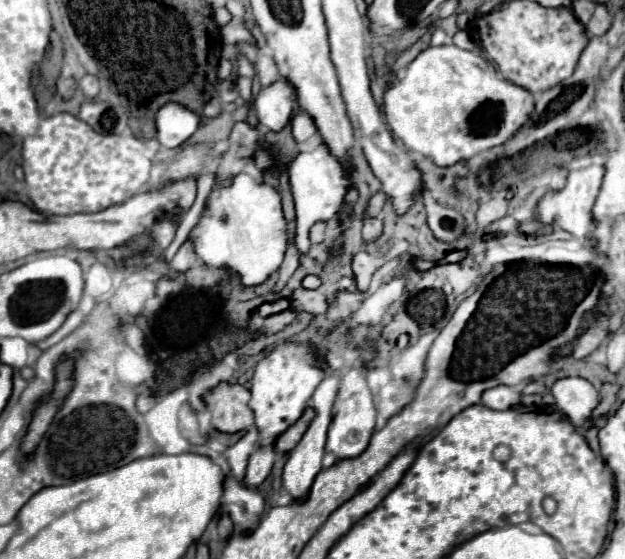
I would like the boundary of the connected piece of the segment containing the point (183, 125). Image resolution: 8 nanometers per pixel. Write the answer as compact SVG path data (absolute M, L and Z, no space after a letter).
M170 101L156 113L156 139L162 147L180 147L200 125L200 115L182 103Z

